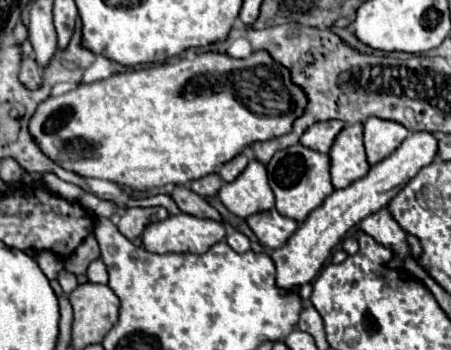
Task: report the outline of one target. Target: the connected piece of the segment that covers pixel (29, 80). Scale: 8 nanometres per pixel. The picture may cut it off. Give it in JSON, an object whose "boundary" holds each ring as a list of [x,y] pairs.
{"boundary":[[[23,59],[23,65],[21,65],[21,73],[19,73],[19,79],[25,87],[39,87],[41,83],[41,71],[39,71],[39,65],[31,59]]]}

